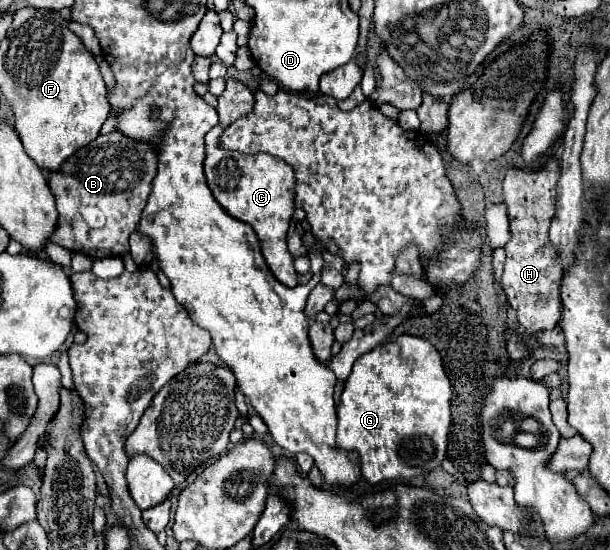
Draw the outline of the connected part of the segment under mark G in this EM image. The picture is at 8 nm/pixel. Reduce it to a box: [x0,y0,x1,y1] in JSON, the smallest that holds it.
[336,334,452,484]

